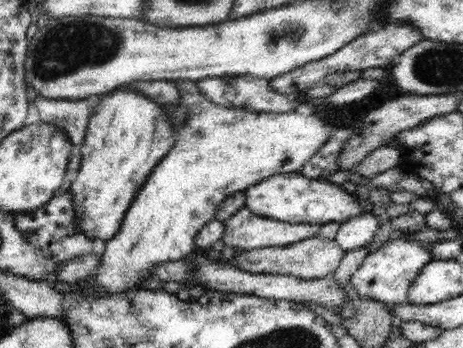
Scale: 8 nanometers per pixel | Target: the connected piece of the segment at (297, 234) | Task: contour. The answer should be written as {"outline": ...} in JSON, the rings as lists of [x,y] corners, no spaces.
{"outline":[[[246,207],[240,209],[235,215],[232,215],[232,217],[223,223],[225,224],[224,235],[222,237],[224,244],[225,246],[234,248],[237,254],[256,249],[284,248],[303,241],[303,239],[318,236],[319,229],[321,228],[316,224],[292,224],[280,222],[276,219],[269,219],[268,217],[255,215],[255,213],[249,211]]]}

